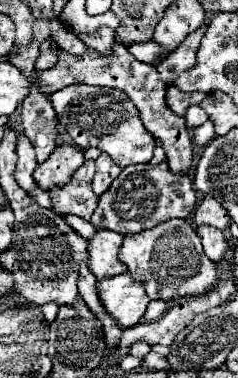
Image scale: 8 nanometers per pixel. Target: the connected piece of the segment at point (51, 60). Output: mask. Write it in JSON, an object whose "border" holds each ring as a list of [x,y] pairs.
{"border":[[[47,37],[41,45],[39,45],[39,57],[35,61],[35,69],[37,71],[43,71],[43,69],[49,69],[57,63],[57,57],[59,57],[59,45],[55,43],[53,37]]]}

